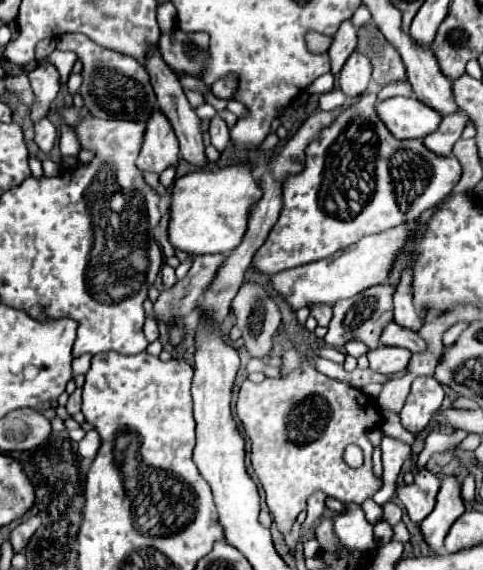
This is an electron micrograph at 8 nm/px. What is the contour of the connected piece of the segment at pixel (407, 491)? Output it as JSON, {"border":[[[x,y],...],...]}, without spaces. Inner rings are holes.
{"border":[[[423,468],[415,476],[413,484],[397,490],[397,496],[403,502],[403,506],[407,508],[409,518],[415,524],[419,524],[433,512],[437,492],[439,492],[439,480],[427,468]]]}

